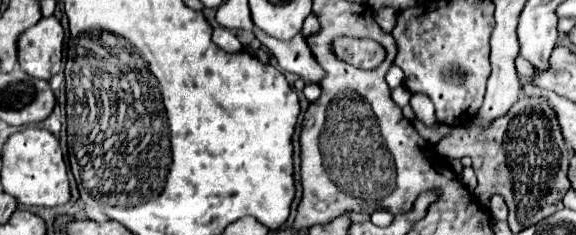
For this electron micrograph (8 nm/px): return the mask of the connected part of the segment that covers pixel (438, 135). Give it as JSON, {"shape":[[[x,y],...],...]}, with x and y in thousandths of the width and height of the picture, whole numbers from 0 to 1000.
{"shape":[[[724,502],[717,519],[717,536],[724,562],[741,596],[741,604],[748,604],[748,613],[757,613],[767,596],[785,549],[785,540],[764,523],[753,536],[741,536]]]}

